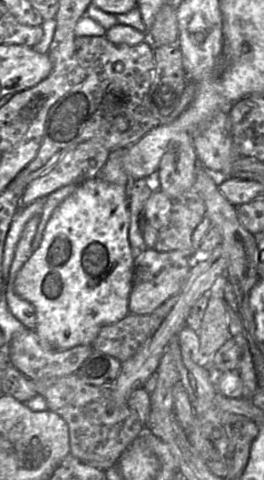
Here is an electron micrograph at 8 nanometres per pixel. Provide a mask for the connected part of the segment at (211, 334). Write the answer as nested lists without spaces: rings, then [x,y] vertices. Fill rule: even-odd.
[[[223,276],[204,293],[209,295],[209,300],[198,333],[202,356],[212,356],[230,338],[229,314],[223,299],[222,280]]]

